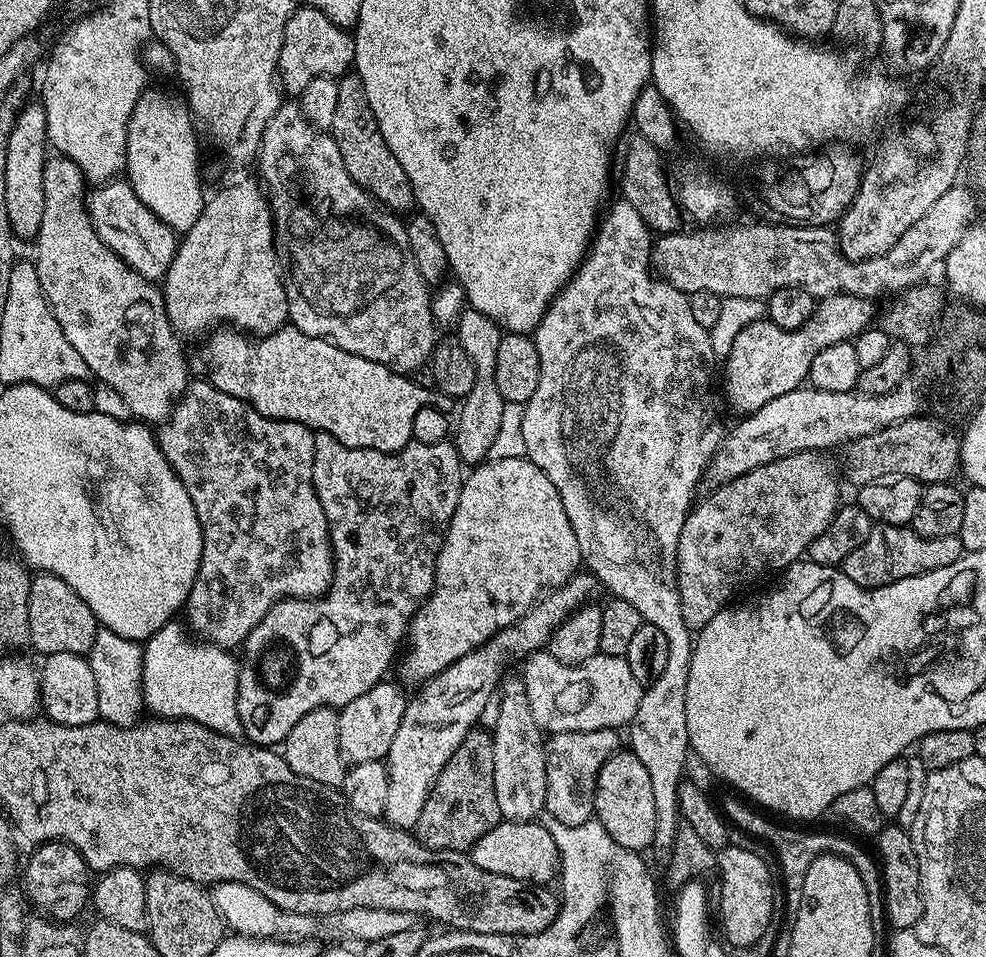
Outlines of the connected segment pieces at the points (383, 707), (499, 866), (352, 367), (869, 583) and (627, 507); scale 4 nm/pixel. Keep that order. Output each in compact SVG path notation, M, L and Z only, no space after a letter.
M388 683L374 685L370 690L366 690L366 694L354 698L354 702L339 709L338 750L345 765L383 761L387 757L390 742L394 742L394 734L398 734L398 726L402 726L402 714L406 703L406 696Z
M501 819L500 823L482 834L482 838L478 838L478 842L470 849L470 855L475 864L482 866L482 870L490 870L490 874L502 874L533 886L551 885L551 880L556 880L561 871L558 840L540 822Z
M224 326L213 331L208 341L190 356L190 368L218 390L251 404L264 416L275 420L293 420L316 432L325 432L351 448L369 448L379 452L397 452L412 440L412 423L418 410L435 405L441 410L453 407L451 396L437 395L431 388L416 385L407 375L393 372L385 364L370 362L358 354L350 354L329 340L302 334L302 330L285 326L257 338Z
M876 524L870 530L866 542L862 542L858 550L846 554L842 571L846 574L846 578L850 578L850 582L858 582L858 586L881 588L902 578L914 578L930 570L942 570L942 566L958 562L958 558L964 553L959 536L922 538L922 534L915 532L911 526Z
M623 198L614 200L607 205L599 219L587 255L581 261L579 268L573 272L571 280L556 293L552 299L552 305L546 310L542 322L534 333L540 359L540 373L538 374L538 390L534 390L534 398L530 398L524 405L522 438L526 442L524 456L532 460L534 466L538 466L538 470L542 470L546 474L546 478L550 478L550 482L554 482L554 486L562 498L562 506L566 506L566 518L570 518L570 526L574 526L574 538L578 538L578 550L583 567L591 572L603 587L605 584L612 591L611 595L615 599L630 602L630 606L634 606L634 610L638 610L643 623L658 626L658 630L662 630L662 634L666 634L666 642L670 642L666 670L662 670L662 674L658 674L658 678L654 678L651 684L644 688L642 702L638 702L638 710L627 729L628 736L626 732L627 743L628 740L632 743L629 744L630 751L636 755L638 762L642 762L642 766L646 766L646 774L650 774L650 787L654 794L654 818L656 819L652 848L660 851L661 854L667 854L672 850L676 830L682 823L678 790L682 777L685 775L685 773L683 774L684 763L687 762L688 756L690 757L688 731L686 730L686 682L690 674L690 658L694 643L694 632L682 618L680 595L676 589L676 554L682 526L697 499L696 487L705 479L708 463L712 460L722 439L720 416L716 413L716 400L712 397L712 367L715 364L717 367L718 357L712 348L709 329L704 328L702 322L698 322L698 318L694 318L690 296L654 274L650 258L654 238L648 224L638 214L638 210L630 205L630 202L626 202Z

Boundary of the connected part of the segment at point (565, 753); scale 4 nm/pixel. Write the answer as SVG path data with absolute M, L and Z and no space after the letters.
M617 729L585 732L553 732L547 737L545 750L546 796L544 812L552 815L568 830L586 823L594 816L596 779L602 766L621 747L622 736Z

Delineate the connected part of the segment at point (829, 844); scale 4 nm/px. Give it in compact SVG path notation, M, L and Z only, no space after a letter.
M732 794L732 797L726 797L724 802L723 800L721 801L720 809L721 813L727 817L733 825L736 823L742 831L749 832L752 836L761 836L762 839L768 840L769 846L776 851L776 860L780 863L780 872L784 882L784 891L782 888L782 900L784 904L792 900L792 908L798 908L800 899L802 898L802 885L806 878L806 870L810 870L810 862L814 862L816 856L823 856L825 854L845 856L846 859L851 860L852 865L858 870L858 875L862 877L862 883L869 888L869 893L872 896L872 901L870 901L870 914L876 912L876 920L886 920L884 915L884 893L882 891L880 869L877 861L874 859L873 853L871 851L868 853L862 845L855 844L855 842L860 842L849 838L847 835L837 834L835 831L832 831L833 833L803 832L803 830L800 829L803 827L800 826L788 826L792 828L783 828L782 825L775 824L772 820L767 820L767 818L772 818L765 815L763 811L749 806L741 797L734 794Z

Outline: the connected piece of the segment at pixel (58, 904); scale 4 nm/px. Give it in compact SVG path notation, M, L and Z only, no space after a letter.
M45 841L28 860L22 888L25 897L49 919L70 922L87 907L91 897L92 872L76 848L64 841Z

